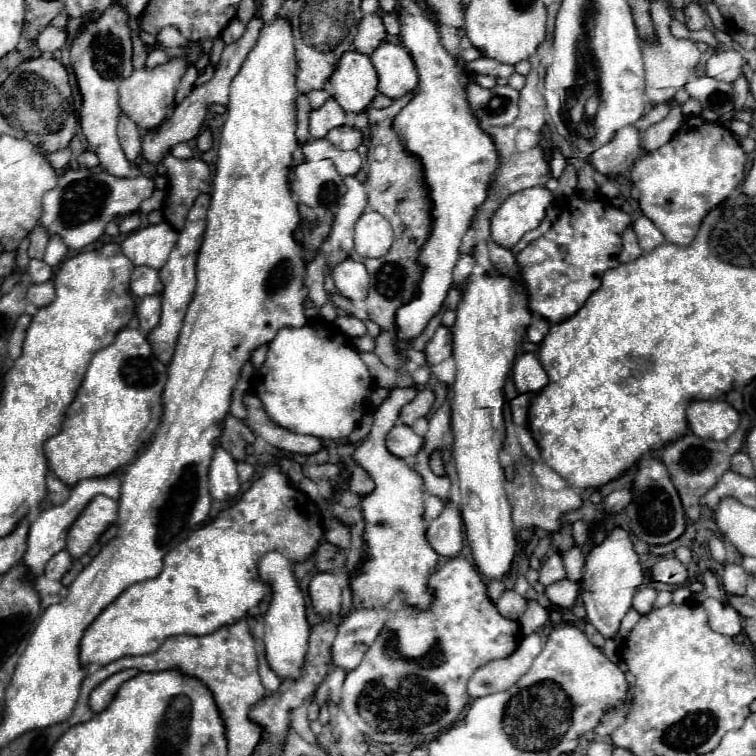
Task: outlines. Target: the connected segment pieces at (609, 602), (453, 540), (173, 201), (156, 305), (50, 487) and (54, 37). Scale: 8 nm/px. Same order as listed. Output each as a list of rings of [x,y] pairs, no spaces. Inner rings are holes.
[[[615,526],[611,532],[605,534],[601,544],[595,544],[585,552],[585,576],[581,580],[583,586],[583,602],[587,610],[587,622],[593,624],[605,638],[615,638],[621,620],[631,610],[631,600],[637,588],[643,584],[645,570],[641,566],[639,554],[631,542],[631,534]]]
[[[445,502],[443,512],[427,524],[427,540],[431,548],[443,558],[453,558],[461,552],[463,548],[461,512],[455,504]]]
[[[167,154],[161,160],[161,164],[169,170],[169,182],[173,184],[169,186],[169,192],[167,192],[163,216],[175,230],[183,230],[185,216],[189,208],[193,206],[195,198],[207,192],[211,174],[209,174],[207,164],[197,158],[179,160]]]
[[[145,296],[137,310],[137,318],[141,324],[141,332],[149,334],[161,318],[161,298],[159,296]]]
[[[51,470],[47,472],[47,492],[49,492],[49,500],[53,504],[61,504],[69,496],[69,488]]]
[[[47,26],[39,36],[37,36],[37,46],[39,50],[45,54],[45,52],[55,52],[59,50],[63,44],[67,42],[67,34],[63,28],[53,28],[53,26]]]

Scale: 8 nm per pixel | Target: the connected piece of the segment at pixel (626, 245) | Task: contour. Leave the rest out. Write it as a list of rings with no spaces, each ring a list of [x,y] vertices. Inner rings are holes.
[[[629,226],[625,232],[623,232],[623,250],[619,254],[619,262],[631,262],[635,258],[639,258],[643,254],[643,250],[639,248],[637,244],[637,236],[633,232],[633,228]]]

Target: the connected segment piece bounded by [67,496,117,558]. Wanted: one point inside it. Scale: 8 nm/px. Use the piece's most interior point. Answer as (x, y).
(101, 511)

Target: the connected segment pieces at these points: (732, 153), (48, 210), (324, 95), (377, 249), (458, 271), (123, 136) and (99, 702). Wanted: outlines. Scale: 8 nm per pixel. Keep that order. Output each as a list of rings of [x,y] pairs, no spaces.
[[[693,116],[671,142],[645,154],[633,164],[631,180],[639,188],[639,206],[643,214],[673,244],[687,246],[709,214],[745,180],[745,152],[731,130],[715,122],[703,122]]]
[[[87,168],[65,170],[59,176],[57,186],[43,196],[43,214],[39,218],[39,226],[45,226],[49,236],[61,236],[67,248],[81,250],[105,232],[107,222],[117,216],[137,212],[139,204],[147,200],[153,190],[153,180],[141,174],[133,178],[117,178],[109,172],[91,172]]]
[[[311,90],[309,94],[309,102],[311,102],[311,108],[319,108],[325,104],[325,100],[329,100],[329,92],[327,90]]]
[[[367,210],[355,224],[355,252],[363,258],[381,258],[395,240],[391,224],[377,212]]]
[[[465,252],[465,254],[457,260],[457,266],[455,266],[455,284],[465,282],[465,280],[475,272],[475,266],[477,266],[477,262],[475,262],[473,254]]]
[[[125,114],[119,116],[117,134],[119,134],[119,142],[121,142],[121,148],[123,148],[123,154],[133,164],[141,156],[141,136],[139,136],[137,126]]]
[[[121,670],[121,672],[117,672],[117,674],[109,676],[105,682],[101,682],[101,684],[91,692],[91,696],[89,696],[89,706],[91,706],[91,710],[93,710],[93,712],[105,710],[105,708],[109,706],[109,702],[113,700],[115,692],[119,690],[119,686],[121,686],[125,680],[129,680],[129,678],[137,676],[137,674],[139,674],[137,670]]]

